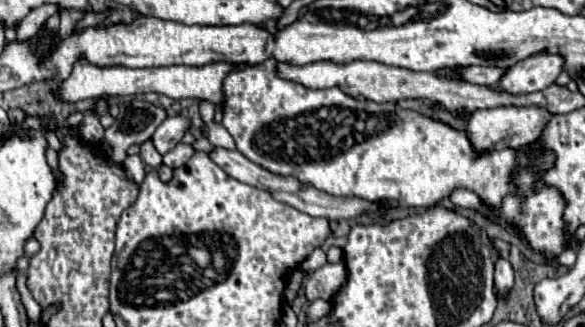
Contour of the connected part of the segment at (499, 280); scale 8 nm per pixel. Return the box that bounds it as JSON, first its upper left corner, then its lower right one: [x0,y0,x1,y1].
[494,258,514,296]

